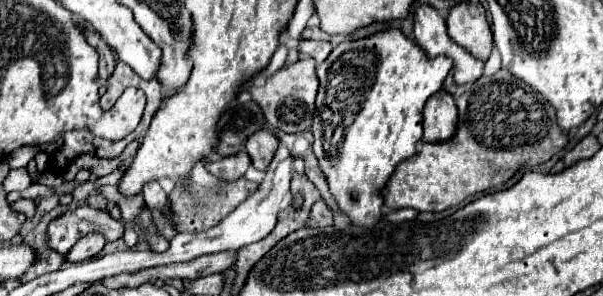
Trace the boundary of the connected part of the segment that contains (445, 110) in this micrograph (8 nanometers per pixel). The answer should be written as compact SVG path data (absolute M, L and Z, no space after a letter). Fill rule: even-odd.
M445 89L431 95L423 109L423 141L439 143L453 137L457 125L457 105Z

